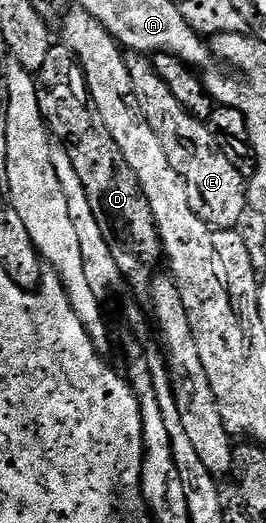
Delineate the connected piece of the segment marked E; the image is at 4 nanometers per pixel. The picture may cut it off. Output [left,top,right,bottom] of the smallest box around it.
[124,50,249,229]

